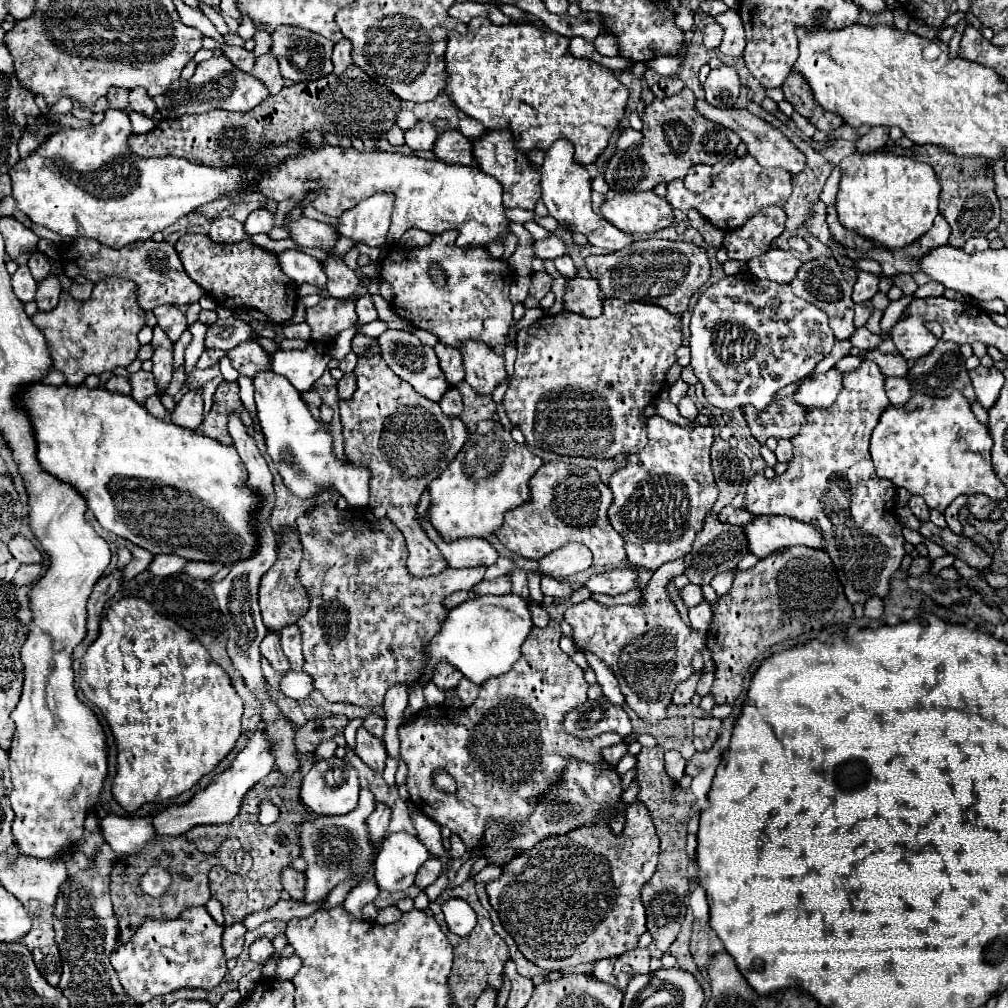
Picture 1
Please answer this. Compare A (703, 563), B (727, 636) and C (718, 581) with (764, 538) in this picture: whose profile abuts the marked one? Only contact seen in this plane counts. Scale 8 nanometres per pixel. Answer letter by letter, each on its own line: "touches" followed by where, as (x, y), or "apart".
A: touches (746, 538)
B: touches (791, 546)
C: apart

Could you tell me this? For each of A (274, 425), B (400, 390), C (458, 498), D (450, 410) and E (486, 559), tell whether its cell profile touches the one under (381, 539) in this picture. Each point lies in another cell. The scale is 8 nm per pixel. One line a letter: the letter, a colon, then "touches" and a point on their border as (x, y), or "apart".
A: touches (358, 507)
B: touches (405, 543)
C: apart
D: apart
E: touches (467, 567)

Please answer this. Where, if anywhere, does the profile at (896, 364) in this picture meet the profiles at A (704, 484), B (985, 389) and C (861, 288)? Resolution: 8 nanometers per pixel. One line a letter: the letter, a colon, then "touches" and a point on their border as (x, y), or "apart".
A: apart
B: apart
C: apart

